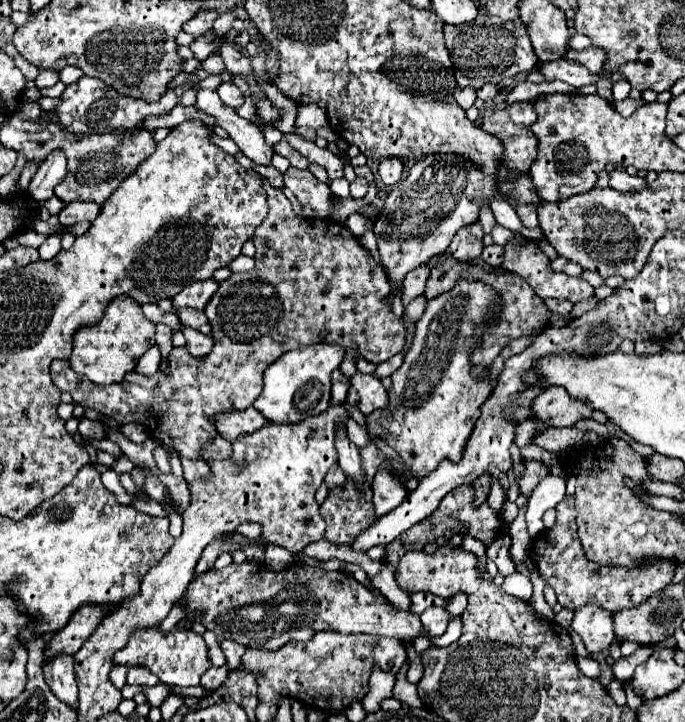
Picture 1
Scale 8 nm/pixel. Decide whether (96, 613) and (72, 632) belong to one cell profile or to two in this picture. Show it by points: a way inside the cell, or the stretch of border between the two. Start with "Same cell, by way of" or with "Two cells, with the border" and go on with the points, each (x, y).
Same cell, by way of (80, 629)

